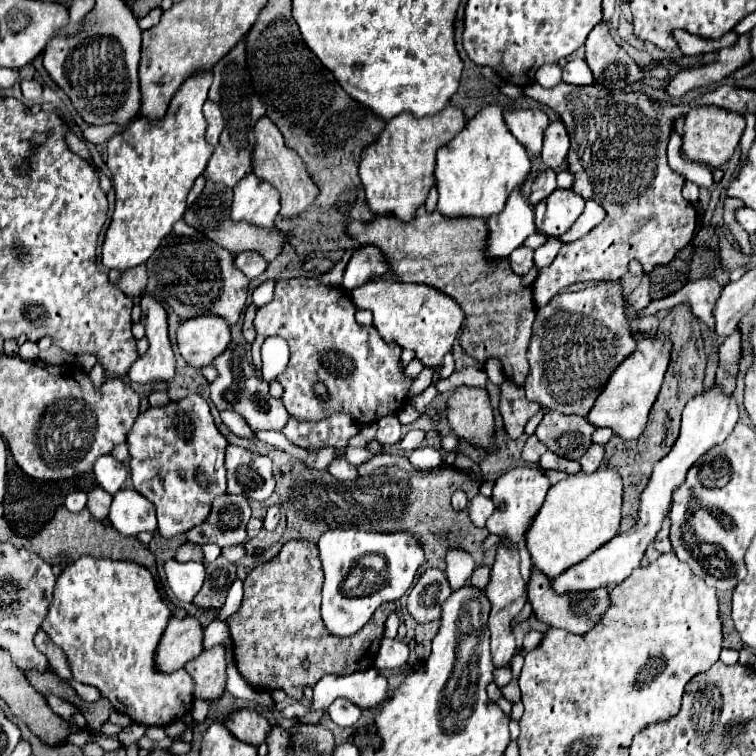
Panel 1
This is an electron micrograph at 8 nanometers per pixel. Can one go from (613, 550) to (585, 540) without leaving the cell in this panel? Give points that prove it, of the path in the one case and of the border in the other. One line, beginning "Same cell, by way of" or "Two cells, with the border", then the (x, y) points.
Two cells, with the border (584, 561), (584, 559), (587, 559), (592, 553), (595, 553), (596, 549), (603, 547), (604, 543), (611, 541), (612, 537), (615, 537), (619, 532)

